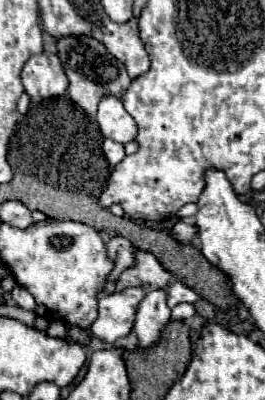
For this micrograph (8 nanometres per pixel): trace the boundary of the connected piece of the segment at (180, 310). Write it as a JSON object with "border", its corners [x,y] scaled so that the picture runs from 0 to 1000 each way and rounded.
{"border":[[[675,760],[645,775],[645,800],[698,800],[736,785],[736,770],[721,760]]]}

